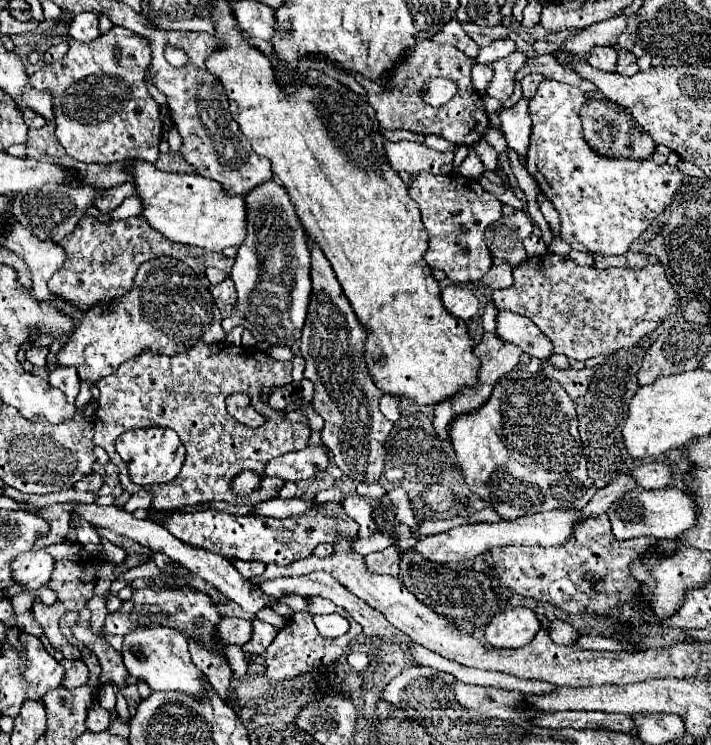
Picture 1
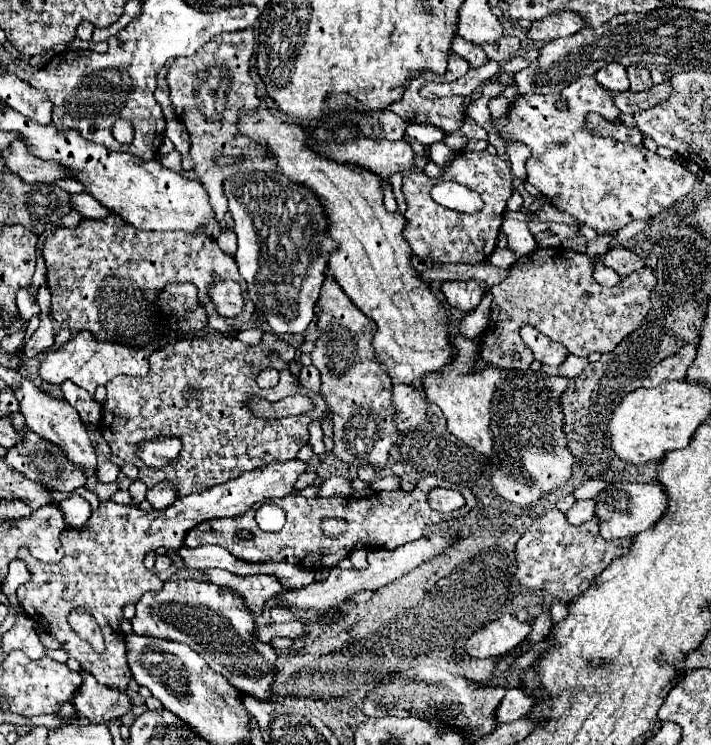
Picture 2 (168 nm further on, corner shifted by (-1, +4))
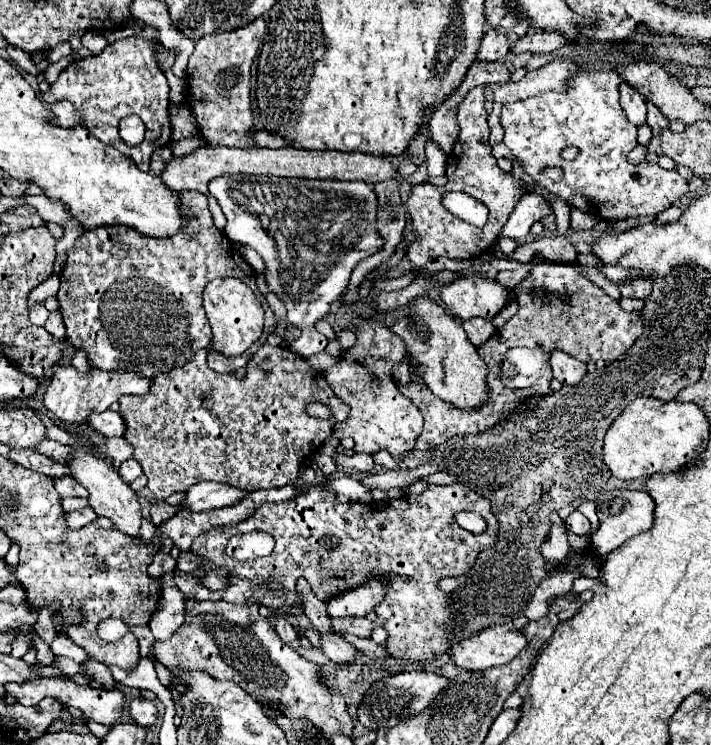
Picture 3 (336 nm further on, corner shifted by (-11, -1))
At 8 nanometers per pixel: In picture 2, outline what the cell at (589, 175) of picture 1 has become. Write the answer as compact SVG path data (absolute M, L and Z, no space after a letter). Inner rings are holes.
M582 76L572 82L568 94L518 96L510 104L510 122L500 130L504 140L518 140L530 148L532 156L526 160L526 180L560 212L570 214L578 226L590 226L598 236L618 232L634 220L654 218L692 192L694 174L688 168L644 146L622 144L588 132L584 122L588 112L598 112L606 120L620 118L620 110L594 76ZM560 100L566 102L566 108L558 108Z

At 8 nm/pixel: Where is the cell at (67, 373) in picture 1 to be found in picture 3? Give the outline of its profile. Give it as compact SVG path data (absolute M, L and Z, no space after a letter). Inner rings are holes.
M104 411L102 415L96 415L96 413L90 415L88 425L98 433L102 433L104 437L124 437L126 433L124 419L114 411Z

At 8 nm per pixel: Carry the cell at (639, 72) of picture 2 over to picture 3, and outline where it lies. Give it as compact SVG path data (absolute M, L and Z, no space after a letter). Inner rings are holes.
M648 103L648 125L652 127L652 135L654 135L654 137L658 137L658 135L660 135L660 131L668 129L670 121L660 113L660 109L658 109L658 107L654 107L652 103Z

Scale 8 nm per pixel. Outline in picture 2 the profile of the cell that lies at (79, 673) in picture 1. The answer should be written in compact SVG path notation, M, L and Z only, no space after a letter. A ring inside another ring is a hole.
M80 670L80 676L82 686L74 696L74 704L82 716L86 716L90 722L106 724L128 712L130 700L124 692L98 684L88 670Z

